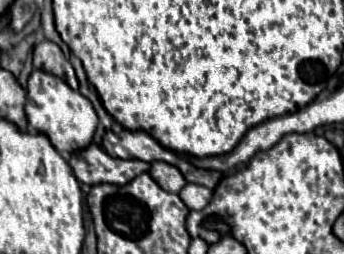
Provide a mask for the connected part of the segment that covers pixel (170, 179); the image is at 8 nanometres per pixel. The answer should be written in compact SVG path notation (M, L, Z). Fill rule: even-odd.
M154 161L150 167L150 175L164 191L170 191L170 193L178 193L186 185L186 179L180 173L180 169L164 161Z

